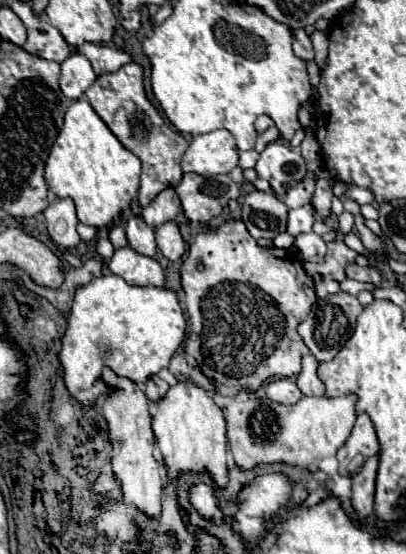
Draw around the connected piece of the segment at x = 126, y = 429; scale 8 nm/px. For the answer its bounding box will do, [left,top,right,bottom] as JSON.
[102,369,162,517]

